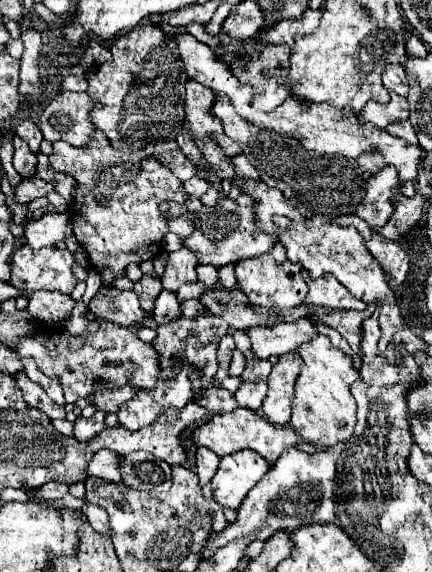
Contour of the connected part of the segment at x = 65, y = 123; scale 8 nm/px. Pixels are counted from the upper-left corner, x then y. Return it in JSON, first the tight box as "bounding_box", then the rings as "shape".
{"bounding_box":[39,92,95,146],"shape":[[[59,92],[43,110],[39,128],[49,142],[61,138],[73,146],[87,146],[95,132],[91,122],[93,108],[95,102],[85,92]]]}

